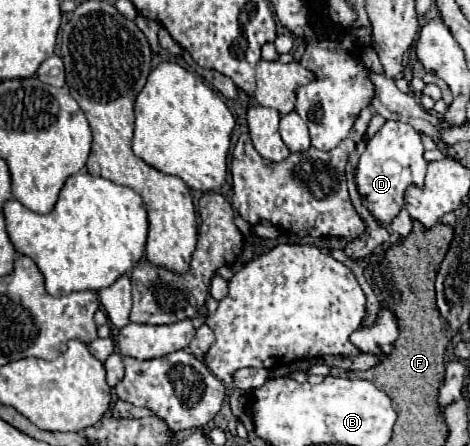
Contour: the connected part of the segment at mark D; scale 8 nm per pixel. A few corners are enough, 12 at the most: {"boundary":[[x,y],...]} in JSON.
{"boundary":[[386,121],[356,167],[362,205],[382,225],[424,187],[418,131]]}

